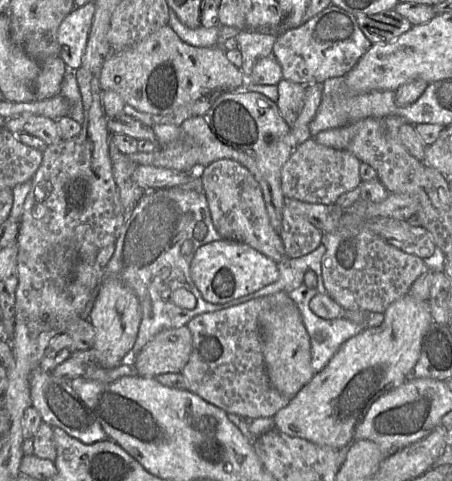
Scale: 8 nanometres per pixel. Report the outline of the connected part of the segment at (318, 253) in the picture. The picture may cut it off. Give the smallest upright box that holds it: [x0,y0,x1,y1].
[257,243,326,298]

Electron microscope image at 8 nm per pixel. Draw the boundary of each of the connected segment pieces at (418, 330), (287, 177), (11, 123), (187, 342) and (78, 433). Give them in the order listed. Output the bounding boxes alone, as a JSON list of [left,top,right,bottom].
[[273,294,433,450],[281,137,361,204],[3,115,61,146],[131,325,192,378],[29,367,108,444]]

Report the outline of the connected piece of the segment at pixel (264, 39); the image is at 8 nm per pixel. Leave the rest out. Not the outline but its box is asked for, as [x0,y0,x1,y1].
[236,30,277,79]

